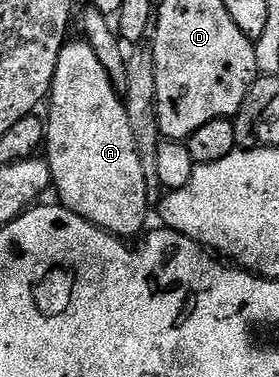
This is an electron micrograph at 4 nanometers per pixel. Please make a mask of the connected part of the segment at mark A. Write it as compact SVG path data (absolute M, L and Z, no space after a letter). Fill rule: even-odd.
M85 39L69 40L62 47L60 58L58 59L58 67L54 71L54 79L52 80L52 92L46 101L46 110L48 109L48 117L46 116L46 160L50 167L50 175L54 186L54 193L57 193L59 204L64 208L74 211L74 215L78 215L82 219L86 219L91 225L97 225L98 228L104 229L107 233L114 234L115 237L121 239L136 239L145 232L144 224L148 221L148 212L150 206L147 201L146 178L142 173L142 162L139 159L138 149L135 147L133 132L130 129L130 118L127 114L127 107L122 100L121 94L116 93L115 87L111 85L110 75L102 67L101 60L94 55L94 50L90 47L90 43Z

